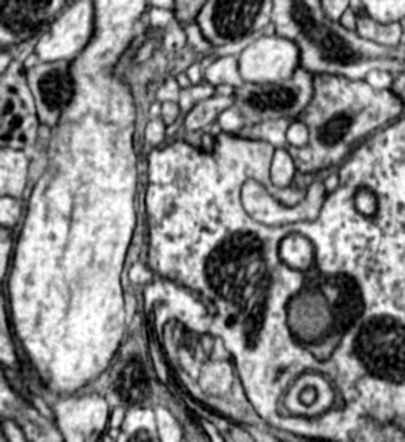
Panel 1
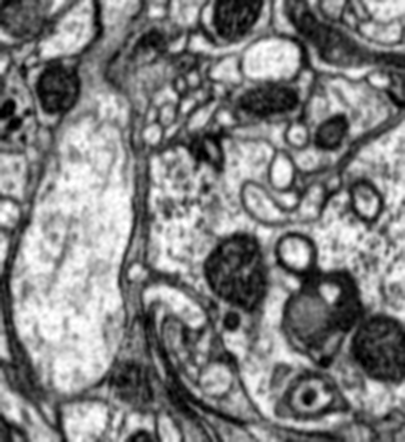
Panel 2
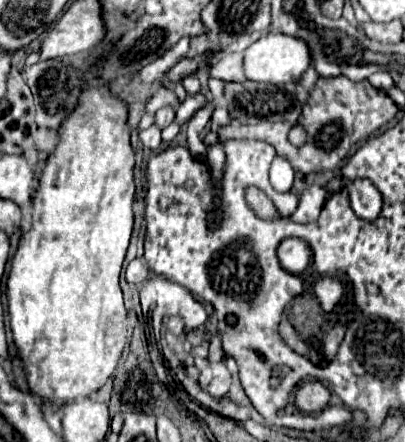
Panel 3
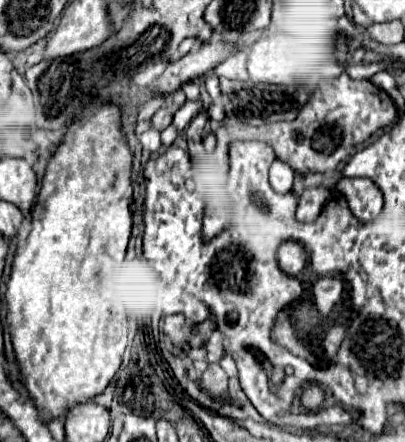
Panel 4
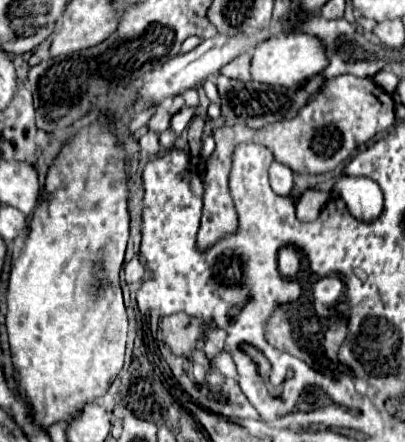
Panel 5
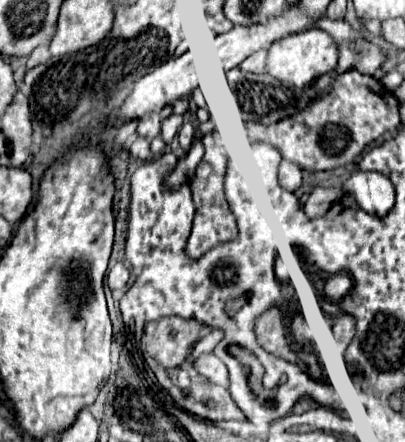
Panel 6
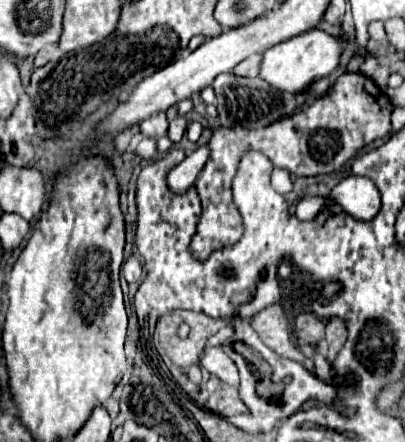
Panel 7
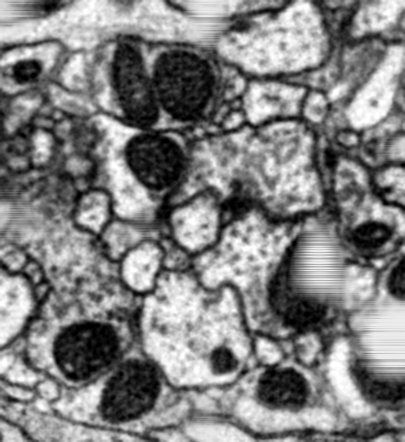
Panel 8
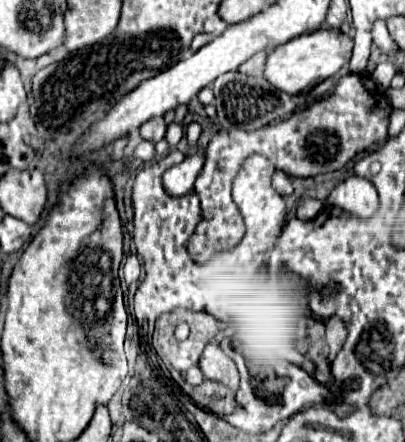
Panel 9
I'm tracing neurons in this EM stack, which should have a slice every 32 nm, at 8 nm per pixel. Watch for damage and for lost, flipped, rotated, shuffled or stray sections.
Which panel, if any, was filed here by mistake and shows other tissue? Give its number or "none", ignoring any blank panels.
8

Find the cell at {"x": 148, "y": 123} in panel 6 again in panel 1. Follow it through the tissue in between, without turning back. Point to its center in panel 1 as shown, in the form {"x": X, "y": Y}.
{"x": 170, "y": 110}

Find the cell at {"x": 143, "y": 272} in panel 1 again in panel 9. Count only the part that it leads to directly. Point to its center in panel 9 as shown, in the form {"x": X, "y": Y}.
{"x": 131, "y": 273}

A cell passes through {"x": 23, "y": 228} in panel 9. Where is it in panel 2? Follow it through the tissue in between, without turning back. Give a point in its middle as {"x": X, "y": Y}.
{"x": 8, "y": 214}

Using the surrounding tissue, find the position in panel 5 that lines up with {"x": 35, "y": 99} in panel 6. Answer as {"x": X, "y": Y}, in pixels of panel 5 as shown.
{"x": 39, "y": 97}

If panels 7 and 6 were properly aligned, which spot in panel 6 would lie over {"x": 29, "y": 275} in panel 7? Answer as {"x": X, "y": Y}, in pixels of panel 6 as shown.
{"x": 9, "y": 283}

